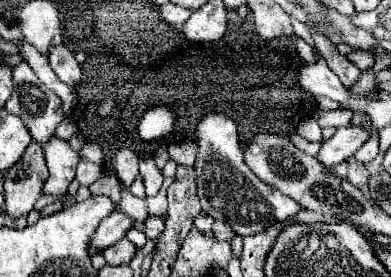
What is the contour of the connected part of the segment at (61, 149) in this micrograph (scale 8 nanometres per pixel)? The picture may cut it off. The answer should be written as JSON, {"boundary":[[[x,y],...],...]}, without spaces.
{"boundary":[[[53,136],[47,144],[43,144],[43,152],[49,168],[49,178],[43,186],[43,194],[61,198],[67,194],[67,188],[75,178],[79,156],[77,152],[71,150],[67,140],[61,140],[57,136]]]}

